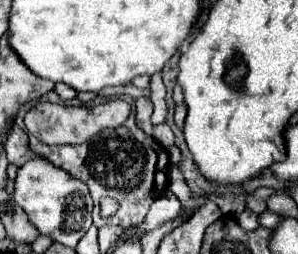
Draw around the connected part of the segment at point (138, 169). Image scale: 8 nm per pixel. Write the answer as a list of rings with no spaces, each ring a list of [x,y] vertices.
[[[134,115],[128,117],[126,123],[122,123],[116,129],[104,129],[98,135],[94,135],[88,143],[82,145],[46,145],[36,141],[34,137],[30,139],[30,149],[34,153],[44,155],[50,159],[56,167],[64,169],[72,177],[84,181],[98,203],[102,197],[112,197],[120,201],[120,211],[104,221],[110,225],[138,225],[144,215],[146,207],[168,187],[168,153],[158,147],[158,143],[150,137],[146,137],[134,123]]]

